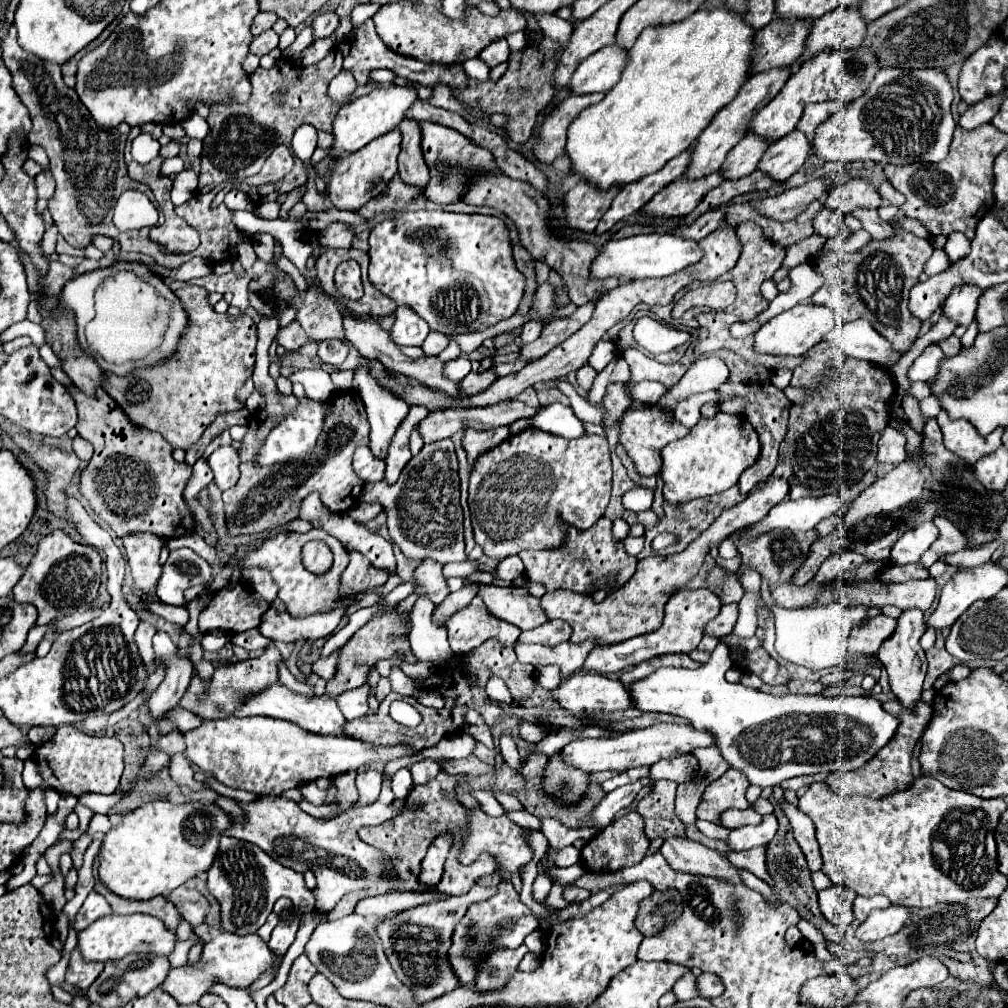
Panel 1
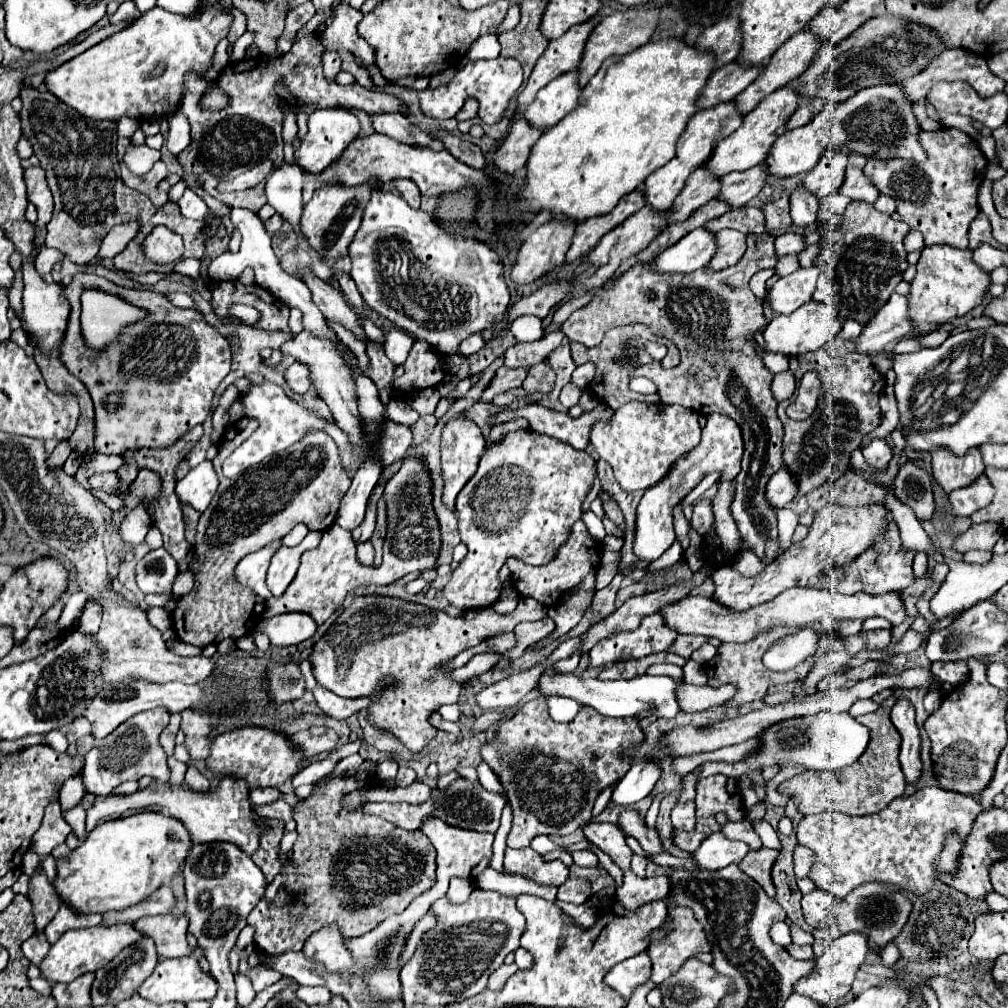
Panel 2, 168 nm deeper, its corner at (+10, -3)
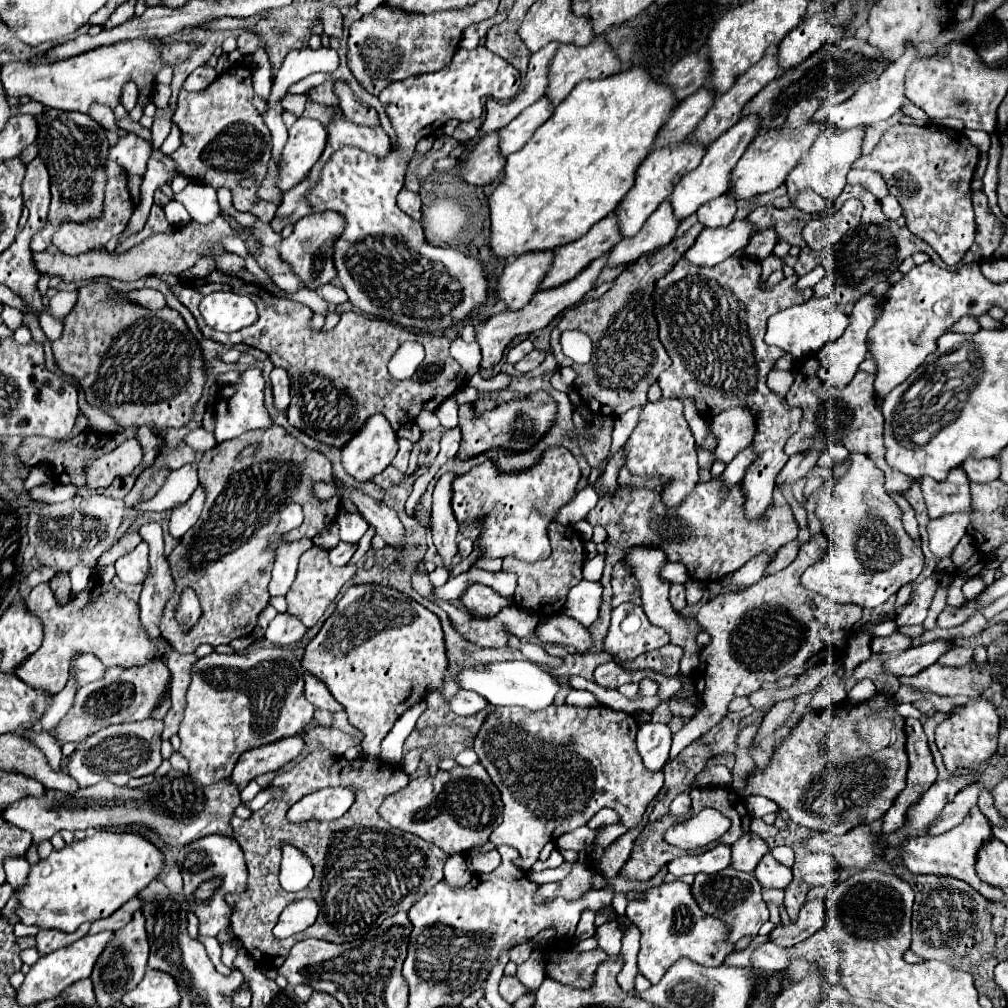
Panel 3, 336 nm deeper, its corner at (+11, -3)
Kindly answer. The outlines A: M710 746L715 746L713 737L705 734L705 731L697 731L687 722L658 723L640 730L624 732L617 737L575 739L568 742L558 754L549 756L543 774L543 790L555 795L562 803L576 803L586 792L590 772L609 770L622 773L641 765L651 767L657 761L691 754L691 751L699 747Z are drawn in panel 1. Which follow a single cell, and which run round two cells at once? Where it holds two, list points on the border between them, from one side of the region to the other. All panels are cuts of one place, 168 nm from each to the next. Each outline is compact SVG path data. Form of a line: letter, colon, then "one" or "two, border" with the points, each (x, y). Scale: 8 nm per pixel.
A: two, border (558, 754), (564, 762), (583, 770), (587, 774)

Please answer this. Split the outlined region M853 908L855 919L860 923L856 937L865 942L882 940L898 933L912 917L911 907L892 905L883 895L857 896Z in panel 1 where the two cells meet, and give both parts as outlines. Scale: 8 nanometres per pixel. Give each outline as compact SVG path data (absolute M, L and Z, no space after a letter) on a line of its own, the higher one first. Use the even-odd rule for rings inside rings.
M875 895L872 897L857 896L853 903L855 919L861 924L873 910L886 909L890 905L891 902L889 902L889 899L884 898L883 895Z
M890 905L886 909L873 910L855 932L862 941L877 941L888 938L904 928L908 918L912 917L911 907Z

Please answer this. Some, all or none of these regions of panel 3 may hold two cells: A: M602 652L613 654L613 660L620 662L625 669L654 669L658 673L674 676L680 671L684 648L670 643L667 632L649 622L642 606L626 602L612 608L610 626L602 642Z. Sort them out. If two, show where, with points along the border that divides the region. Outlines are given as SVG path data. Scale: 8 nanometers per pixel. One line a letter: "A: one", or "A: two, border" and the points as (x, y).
A: two, border (669, 643), (645, 651), (630, 661), (620, 662)

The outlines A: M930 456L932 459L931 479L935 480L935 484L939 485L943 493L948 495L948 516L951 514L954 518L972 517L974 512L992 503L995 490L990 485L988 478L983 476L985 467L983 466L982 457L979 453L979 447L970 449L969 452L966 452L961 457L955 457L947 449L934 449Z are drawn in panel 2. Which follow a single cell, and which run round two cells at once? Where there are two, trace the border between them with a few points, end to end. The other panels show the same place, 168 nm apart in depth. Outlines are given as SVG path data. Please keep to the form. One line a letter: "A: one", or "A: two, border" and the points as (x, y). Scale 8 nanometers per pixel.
A: two, border (982, 476), (979, 476), (969, 486), (954, 489), (948, 495)

